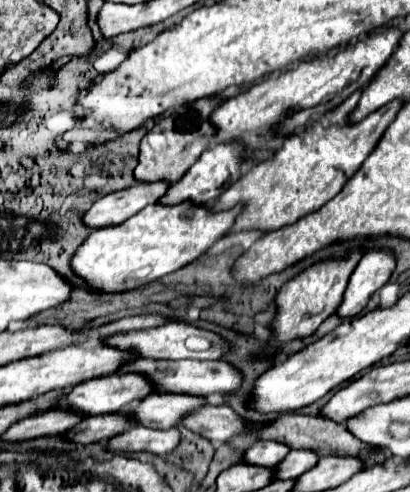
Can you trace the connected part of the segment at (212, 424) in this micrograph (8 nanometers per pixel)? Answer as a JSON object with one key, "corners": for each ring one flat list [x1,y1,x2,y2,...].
{"corners":[[207,404,205,408,199,408,197,412,185,416,185,420,181,420,181,422,185,428,201,434,203,438,219,440,219,442,225,442,231,436,251,430,251,426,247,426,243,420,239,420,235,410,229,408,227,404,219,404,219,406]]}

